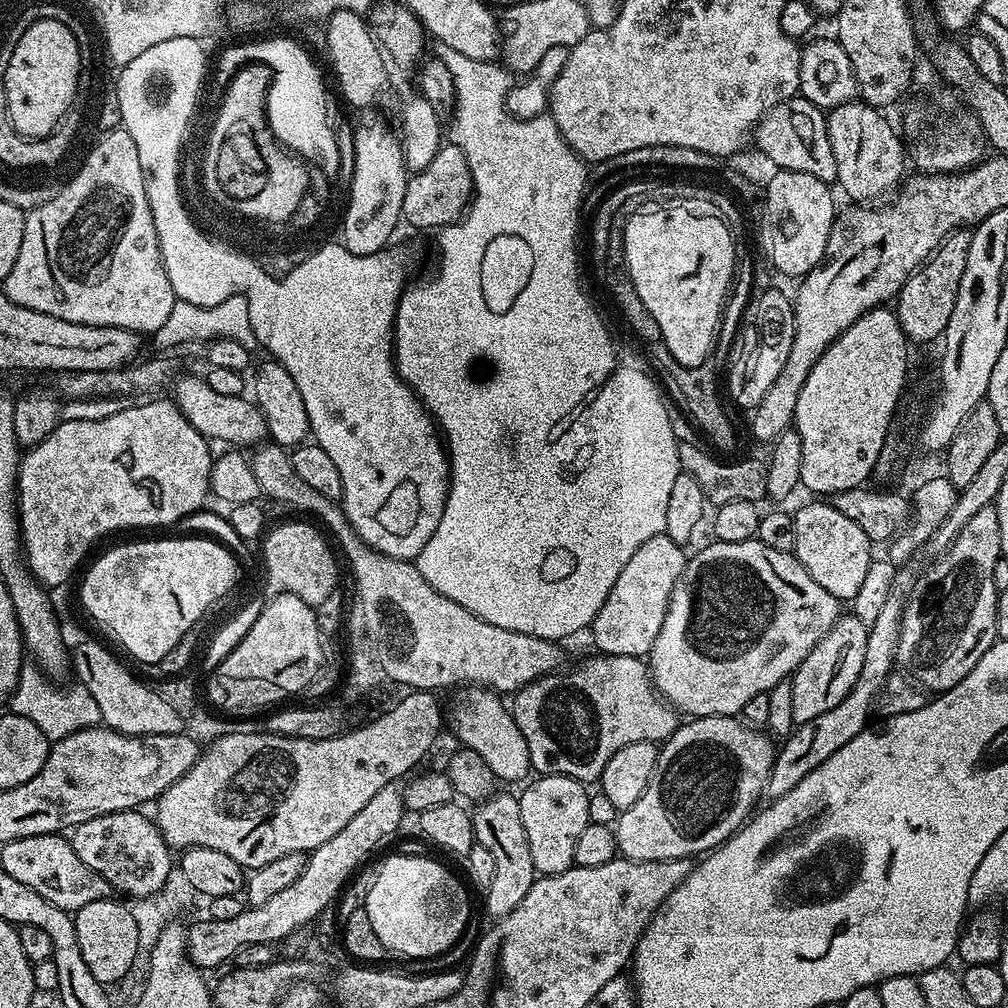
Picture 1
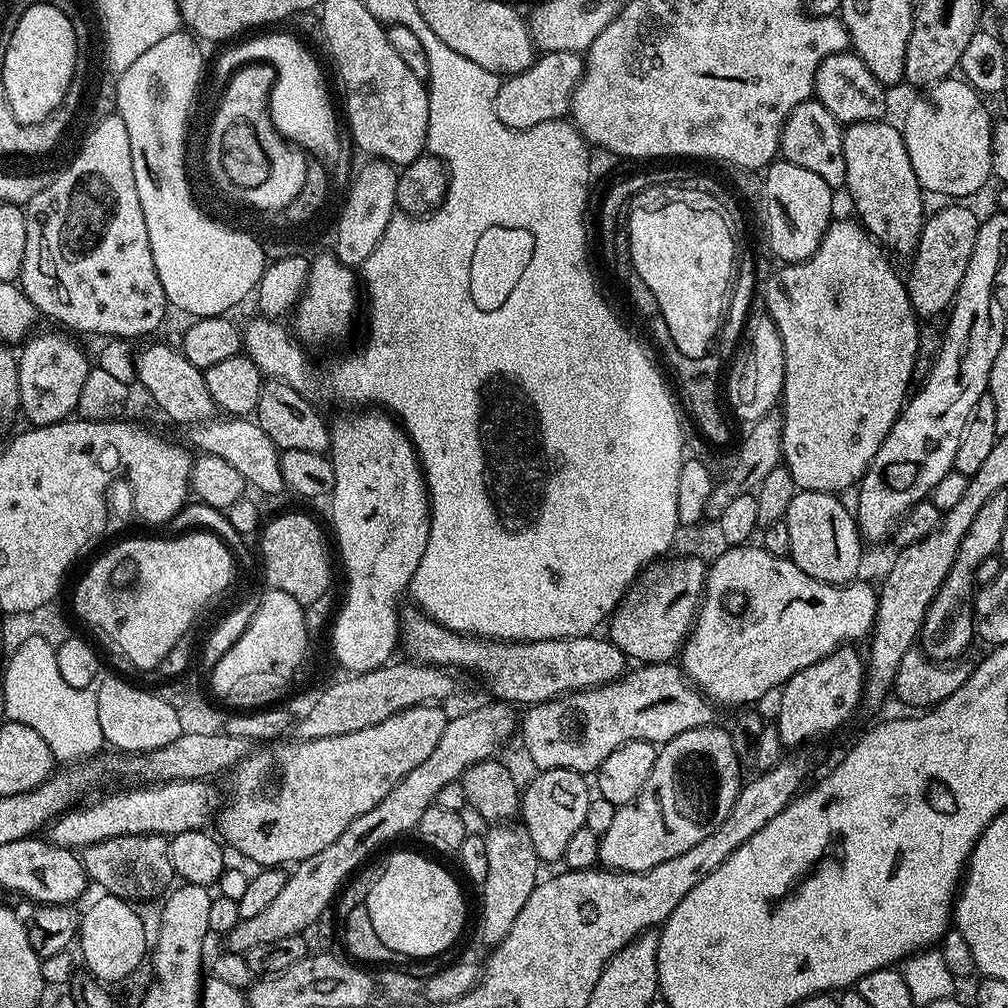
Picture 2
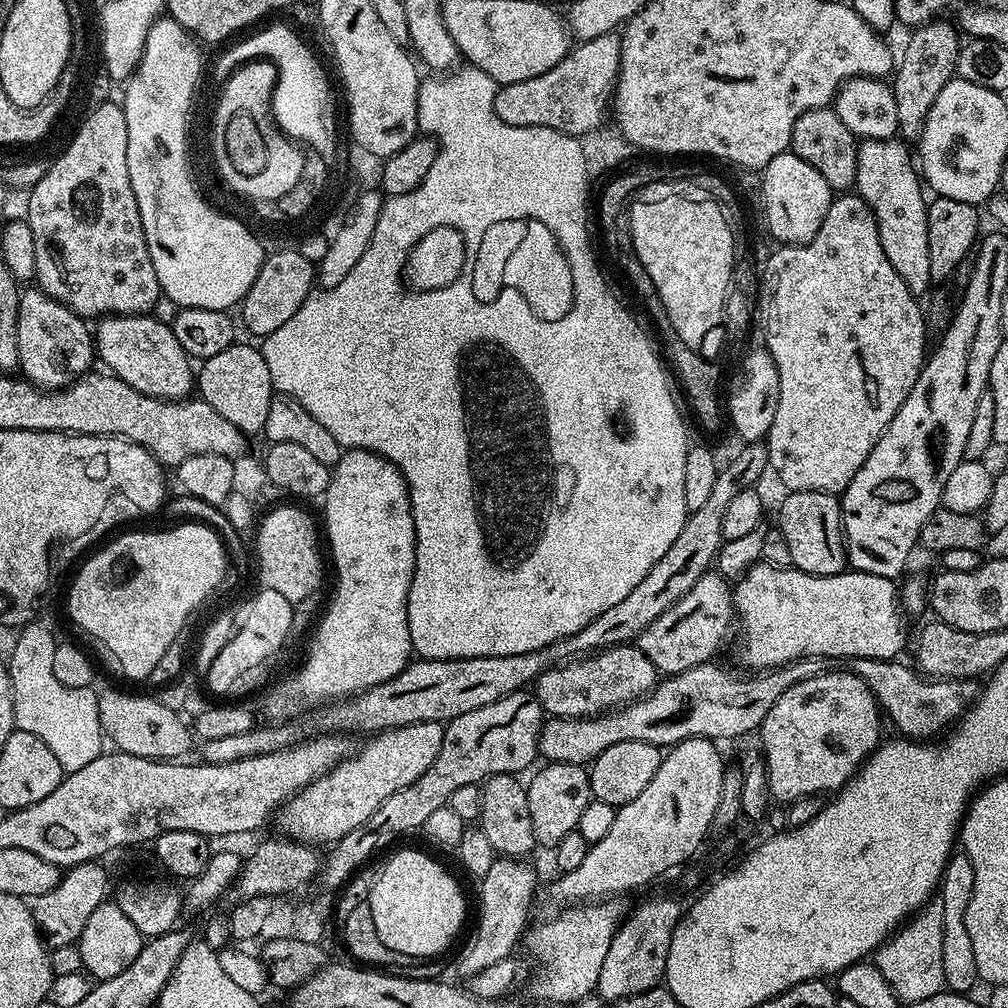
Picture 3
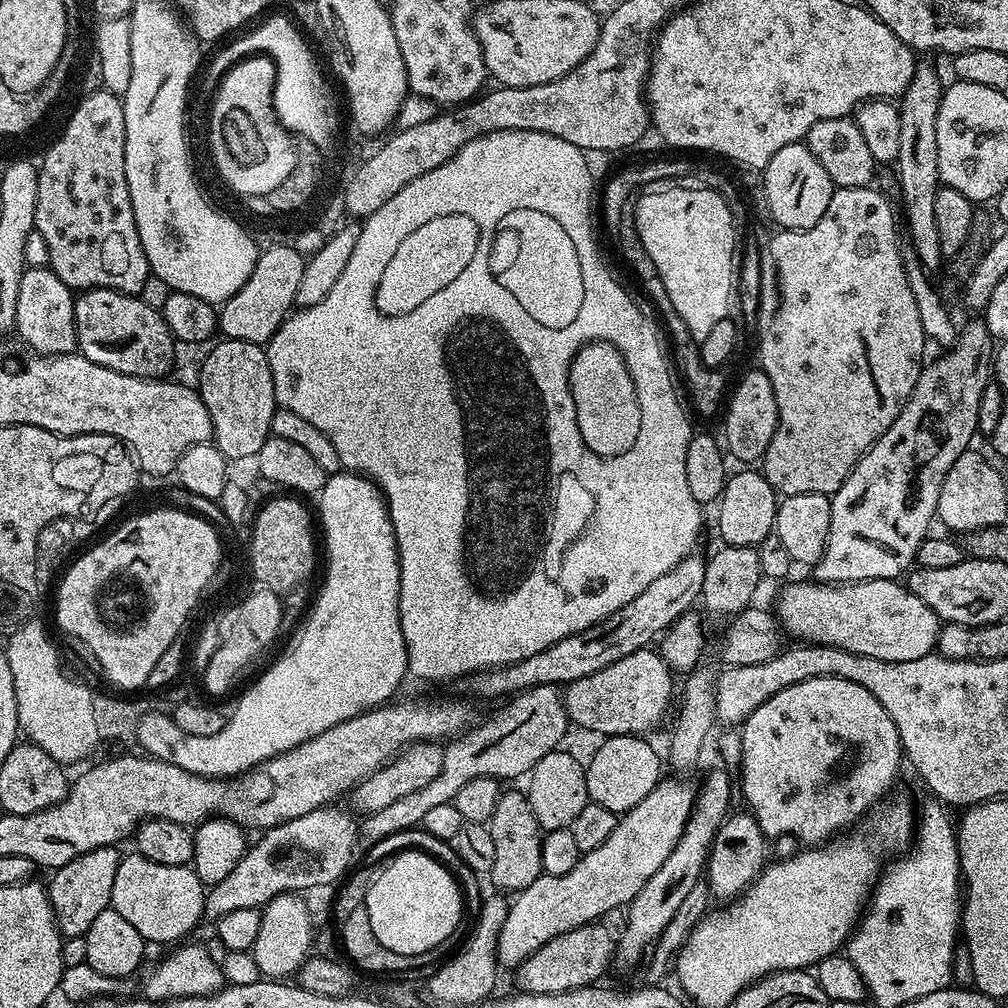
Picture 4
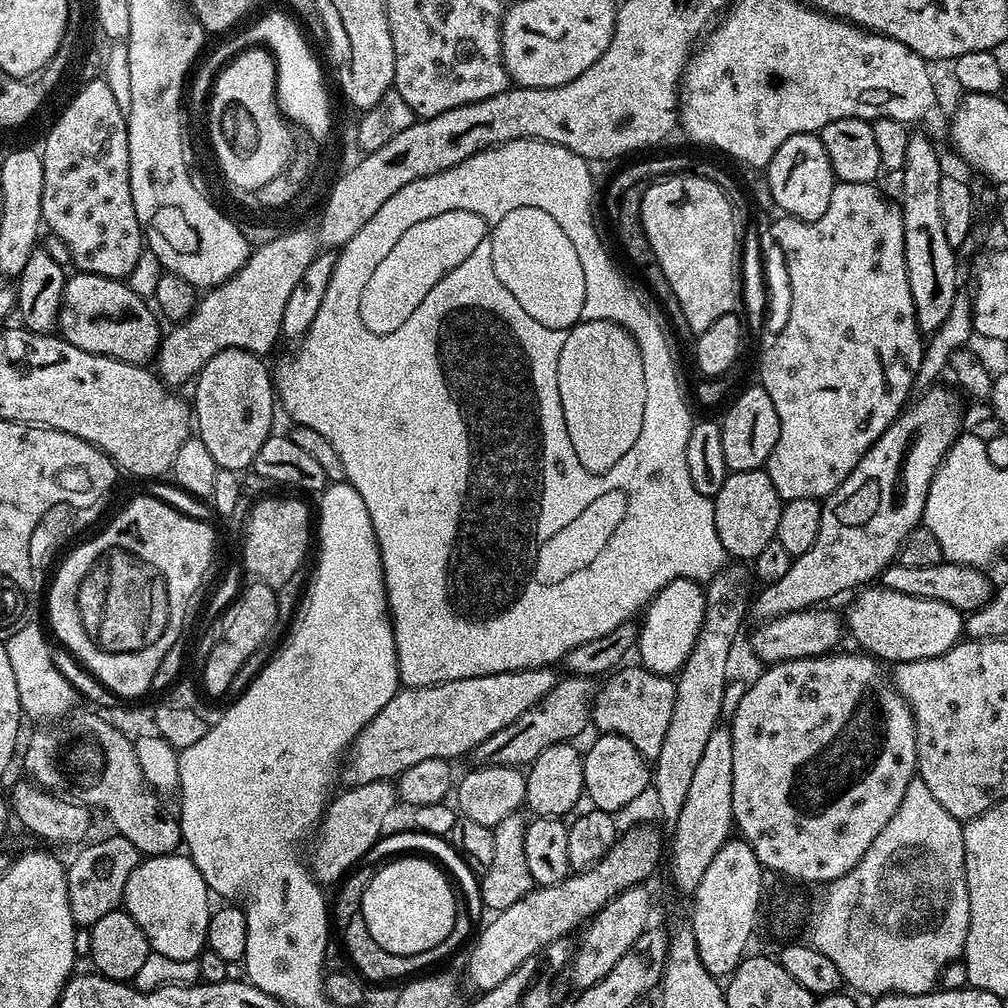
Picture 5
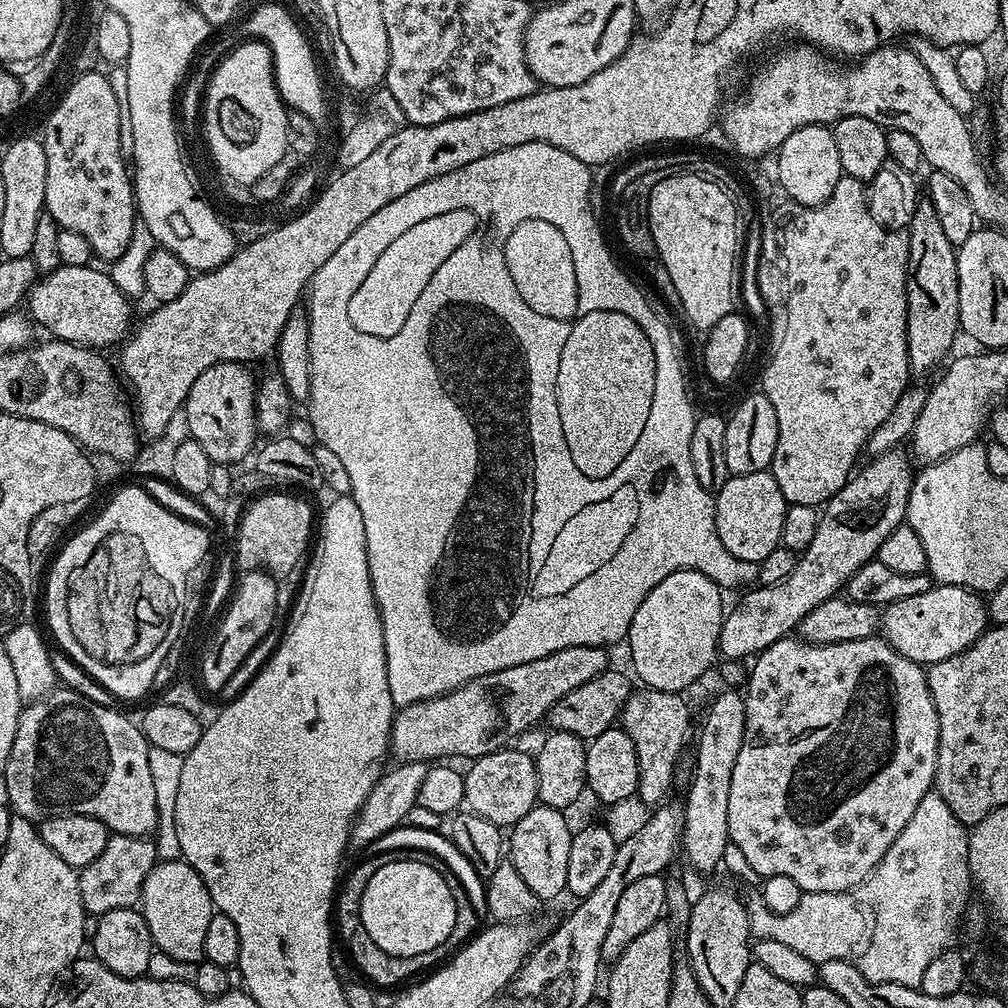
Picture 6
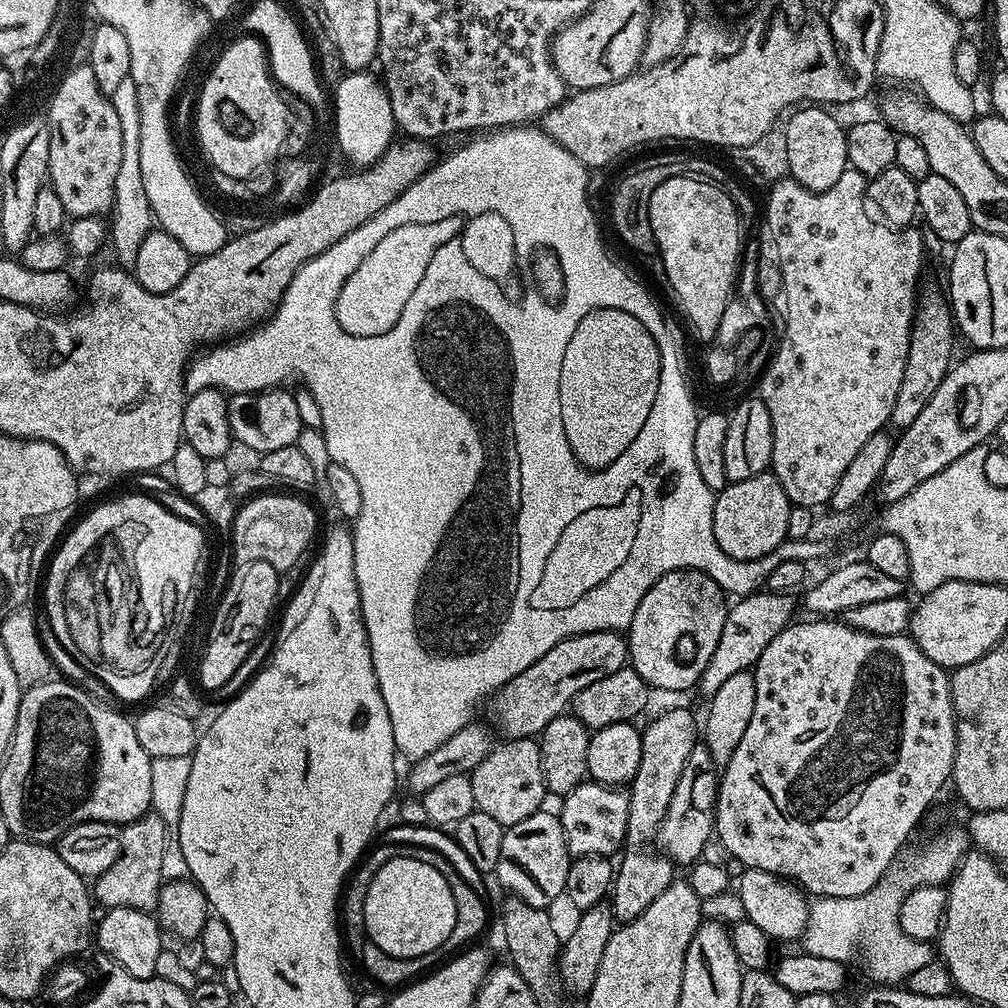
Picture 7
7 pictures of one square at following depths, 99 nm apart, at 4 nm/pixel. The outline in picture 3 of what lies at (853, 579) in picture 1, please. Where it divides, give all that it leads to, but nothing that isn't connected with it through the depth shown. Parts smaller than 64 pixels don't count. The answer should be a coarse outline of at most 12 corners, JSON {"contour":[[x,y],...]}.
{"contour":[[788,492],[778,527],[792,567],[845,571],[840,501],[830,492]]}

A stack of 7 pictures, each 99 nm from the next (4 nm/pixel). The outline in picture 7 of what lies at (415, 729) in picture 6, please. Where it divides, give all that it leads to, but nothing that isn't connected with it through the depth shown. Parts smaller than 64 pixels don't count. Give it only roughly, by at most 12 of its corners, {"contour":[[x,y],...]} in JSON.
{"contour":[[619,632],[558,642],[492,693],[501,737],[539,737],[628,663]]}

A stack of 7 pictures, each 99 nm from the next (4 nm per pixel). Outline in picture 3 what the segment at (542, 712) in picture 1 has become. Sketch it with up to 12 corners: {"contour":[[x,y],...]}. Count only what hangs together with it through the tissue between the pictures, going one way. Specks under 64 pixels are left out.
{"contour":[[819,656],[751,674],[716,662],[602,716],[545,719],[539,755],[584,766],[614,742],[755,733]]}

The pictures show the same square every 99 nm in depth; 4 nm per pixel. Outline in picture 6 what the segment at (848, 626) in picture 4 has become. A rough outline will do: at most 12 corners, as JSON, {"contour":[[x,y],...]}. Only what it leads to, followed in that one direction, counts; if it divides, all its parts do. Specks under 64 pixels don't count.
{"contour":[[936,584],[880,612],[915,664],[954,658],[989,627],[985,601]]}

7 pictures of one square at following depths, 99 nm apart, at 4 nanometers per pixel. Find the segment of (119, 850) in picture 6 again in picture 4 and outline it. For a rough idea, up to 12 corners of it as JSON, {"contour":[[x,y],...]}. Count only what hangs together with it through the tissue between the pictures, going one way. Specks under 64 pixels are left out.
{"contour":[[115,847],[90,850],[46,887],[61,937],[109,908]]}

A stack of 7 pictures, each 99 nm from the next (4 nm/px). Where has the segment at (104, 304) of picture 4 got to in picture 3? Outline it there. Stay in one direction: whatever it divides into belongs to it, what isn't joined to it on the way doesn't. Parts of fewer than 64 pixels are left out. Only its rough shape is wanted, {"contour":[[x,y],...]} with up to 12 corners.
{"contour":[[106,316],[94,352],[126,386],[159,400],[194,388],[171,324]]}

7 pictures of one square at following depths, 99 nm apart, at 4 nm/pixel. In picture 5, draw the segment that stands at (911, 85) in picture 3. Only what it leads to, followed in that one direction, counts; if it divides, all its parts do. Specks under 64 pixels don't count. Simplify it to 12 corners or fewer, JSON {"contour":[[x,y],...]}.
{"contour":[[911,133],[898,174],[906,278],[921,333],[954,306],[957,249],[942,226],[946,174]]}

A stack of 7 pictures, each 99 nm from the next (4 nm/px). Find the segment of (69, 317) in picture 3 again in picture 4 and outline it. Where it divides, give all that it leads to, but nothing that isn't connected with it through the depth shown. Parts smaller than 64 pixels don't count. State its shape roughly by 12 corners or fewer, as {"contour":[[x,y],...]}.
{"contour":[[25,267],[15,335],[43,356],[77,351],[73,289]]}

